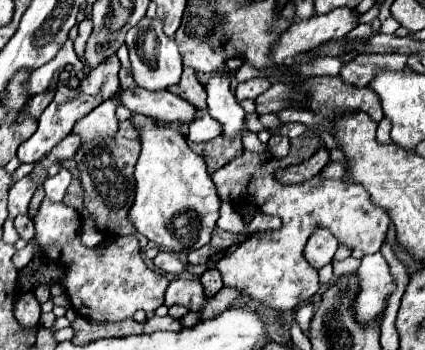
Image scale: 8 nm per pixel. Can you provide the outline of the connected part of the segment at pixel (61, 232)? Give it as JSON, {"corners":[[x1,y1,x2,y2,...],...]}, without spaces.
{"corners":[[43,200,39,214,35,216,35,240,39,242,41,250,51,256,59,258,67,264,67,276,63,280,63,286,69,294,69,300,73,308,93,320,125,320,131,318,137,310,153,312,163,304,163,292,169,284,169,280,151,270,143,258,141,258,141,248,135,236,119,236,107,242,105,248,101,250,91,250,81,244,81,216,65,206,65,204,55,204,49,200]]}

